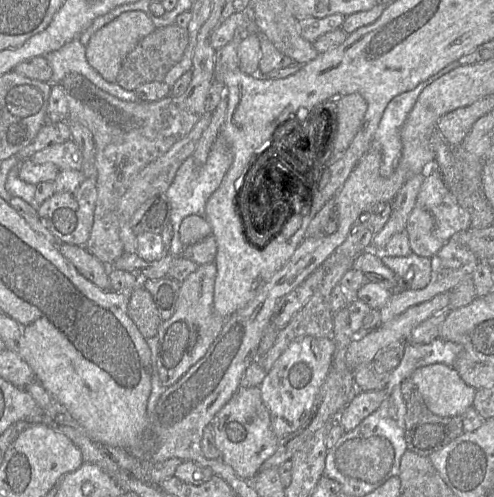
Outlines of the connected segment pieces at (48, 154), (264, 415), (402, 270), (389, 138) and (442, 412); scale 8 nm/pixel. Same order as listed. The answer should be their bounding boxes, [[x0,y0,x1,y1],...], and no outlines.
[[29,139,82,170],[212,387,279,480],[381,252,431,289],[371,69,443,177],[410,363,476,417]]

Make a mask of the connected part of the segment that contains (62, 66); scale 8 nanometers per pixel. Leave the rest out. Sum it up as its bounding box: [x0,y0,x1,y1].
[45,38,136,101]

